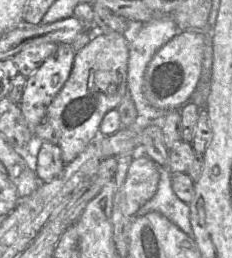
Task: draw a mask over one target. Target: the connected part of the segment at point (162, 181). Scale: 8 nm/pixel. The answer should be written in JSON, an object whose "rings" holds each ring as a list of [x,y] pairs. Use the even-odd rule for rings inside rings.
{"rings":[[[159,167],[159,183],[155,195],[136,212],[135,217],[158,212],[181,231],[193,238],[189,205],[180,200],[172,190],[171,173],[167,167]]]}

